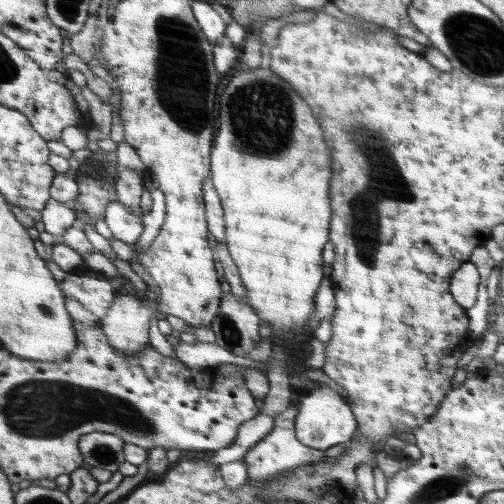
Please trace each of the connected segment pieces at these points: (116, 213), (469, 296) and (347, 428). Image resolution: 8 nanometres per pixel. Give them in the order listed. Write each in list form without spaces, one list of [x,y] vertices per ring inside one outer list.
[[[112,202],[107,208],[107,217],[103,221],[111,230],[113,238],[126,244],[135,244],[144,230],[142,214],[132,214],[121,202]]]
[[[470,261],[462,263],[462,266],[452,274],[450,279],[450,294],[460,307],[472,308],[476,303],[478,283],[477,266]]]
[[[326,385],[300,393],[295,418],[296,439],[318,451],[328,450],[330,447],[353,440],[361,424],[350,404],[341,394]]]

